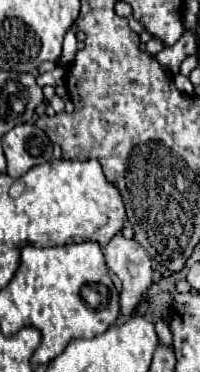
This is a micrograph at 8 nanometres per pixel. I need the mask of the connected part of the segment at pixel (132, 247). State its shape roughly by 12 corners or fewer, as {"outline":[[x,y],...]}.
{"outline":[[117,233],[103,247],[129,315],[151,287],[151,257]]}

